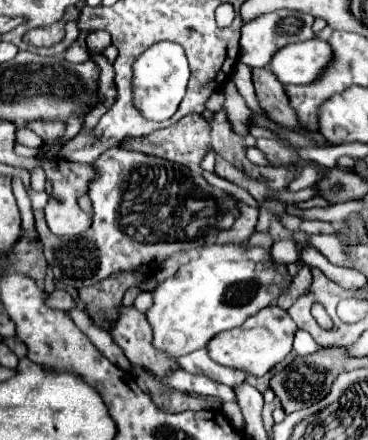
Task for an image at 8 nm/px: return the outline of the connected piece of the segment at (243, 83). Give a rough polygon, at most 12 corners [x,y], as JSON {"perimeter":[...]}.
{"perimeter":[[237,64],[231,80],[253,112],[269,118],[255,98],[251,68]]}

